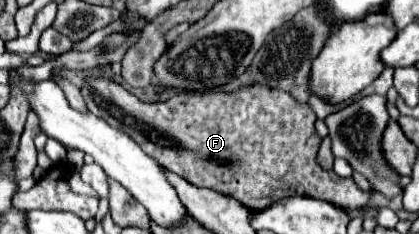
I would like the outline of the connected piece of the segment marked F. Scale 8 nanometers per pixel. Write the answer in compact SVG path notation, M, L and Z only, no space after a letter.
M85 77L81 95L93 115L99 115L109 125L121 125L121 129L127 131L127 135L131 135L163 169L173 171L195 187L209 187L223 195L231 195L253 211L263 211L271 203L291 195L323 199L343 209L357 209L361 203L369 201L369 193L359 189L353 177L343 179L335 171L323 169L317 163L317 151L321 145L321 137L315 133L317 117L307 103L299 103L283 89L257 83L229 93L179 93L167 101L143 103L113 79Z

